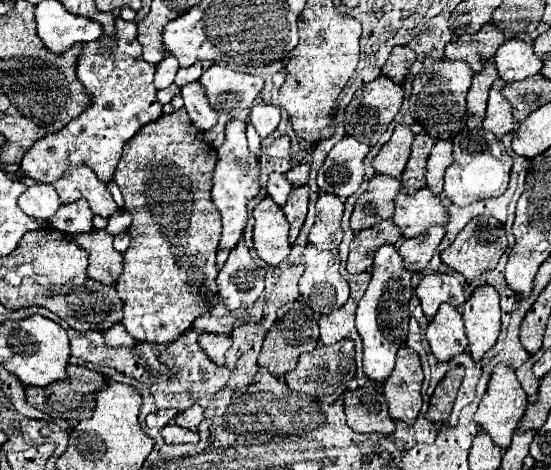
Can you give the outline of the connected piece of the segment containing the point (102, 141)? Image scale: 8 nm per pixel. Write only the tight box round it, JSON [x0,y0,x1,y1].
[20,18,162,182]

